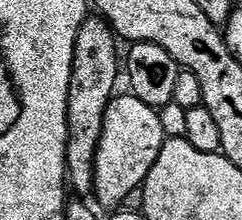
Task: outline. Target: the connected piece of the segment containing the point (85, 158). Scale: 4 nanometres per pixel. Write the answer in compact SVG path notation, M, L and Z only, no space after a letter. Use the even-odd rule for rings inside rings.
M100 17L85 19L79 29L79 37L75 37L71 89L67 93L65 178L68 190L77 197L89 197L94 194L95 159L103 133L104 114L107 113L107 107L118 90L117 74L120 76L123 71L119 55L117 59L117 43L119 44L119 39L113 28Z

